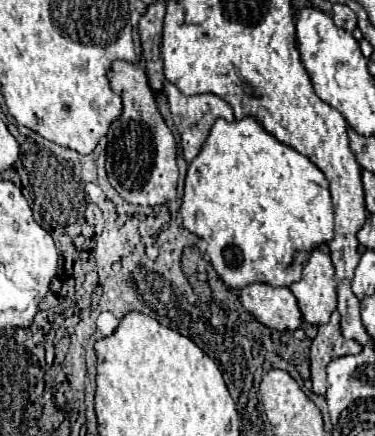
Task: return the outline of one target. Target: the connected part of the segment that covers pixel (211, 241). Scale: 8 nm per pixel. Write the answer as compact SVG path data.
M250 116L232 124L222 118L216 120L202 152L188 166L180 214L184 228L208 242L210 264L228 288L244 288L254 282L270 286L298 282L310 252L330 242L334 228L334 208L326 176L306 156L278 142Z

